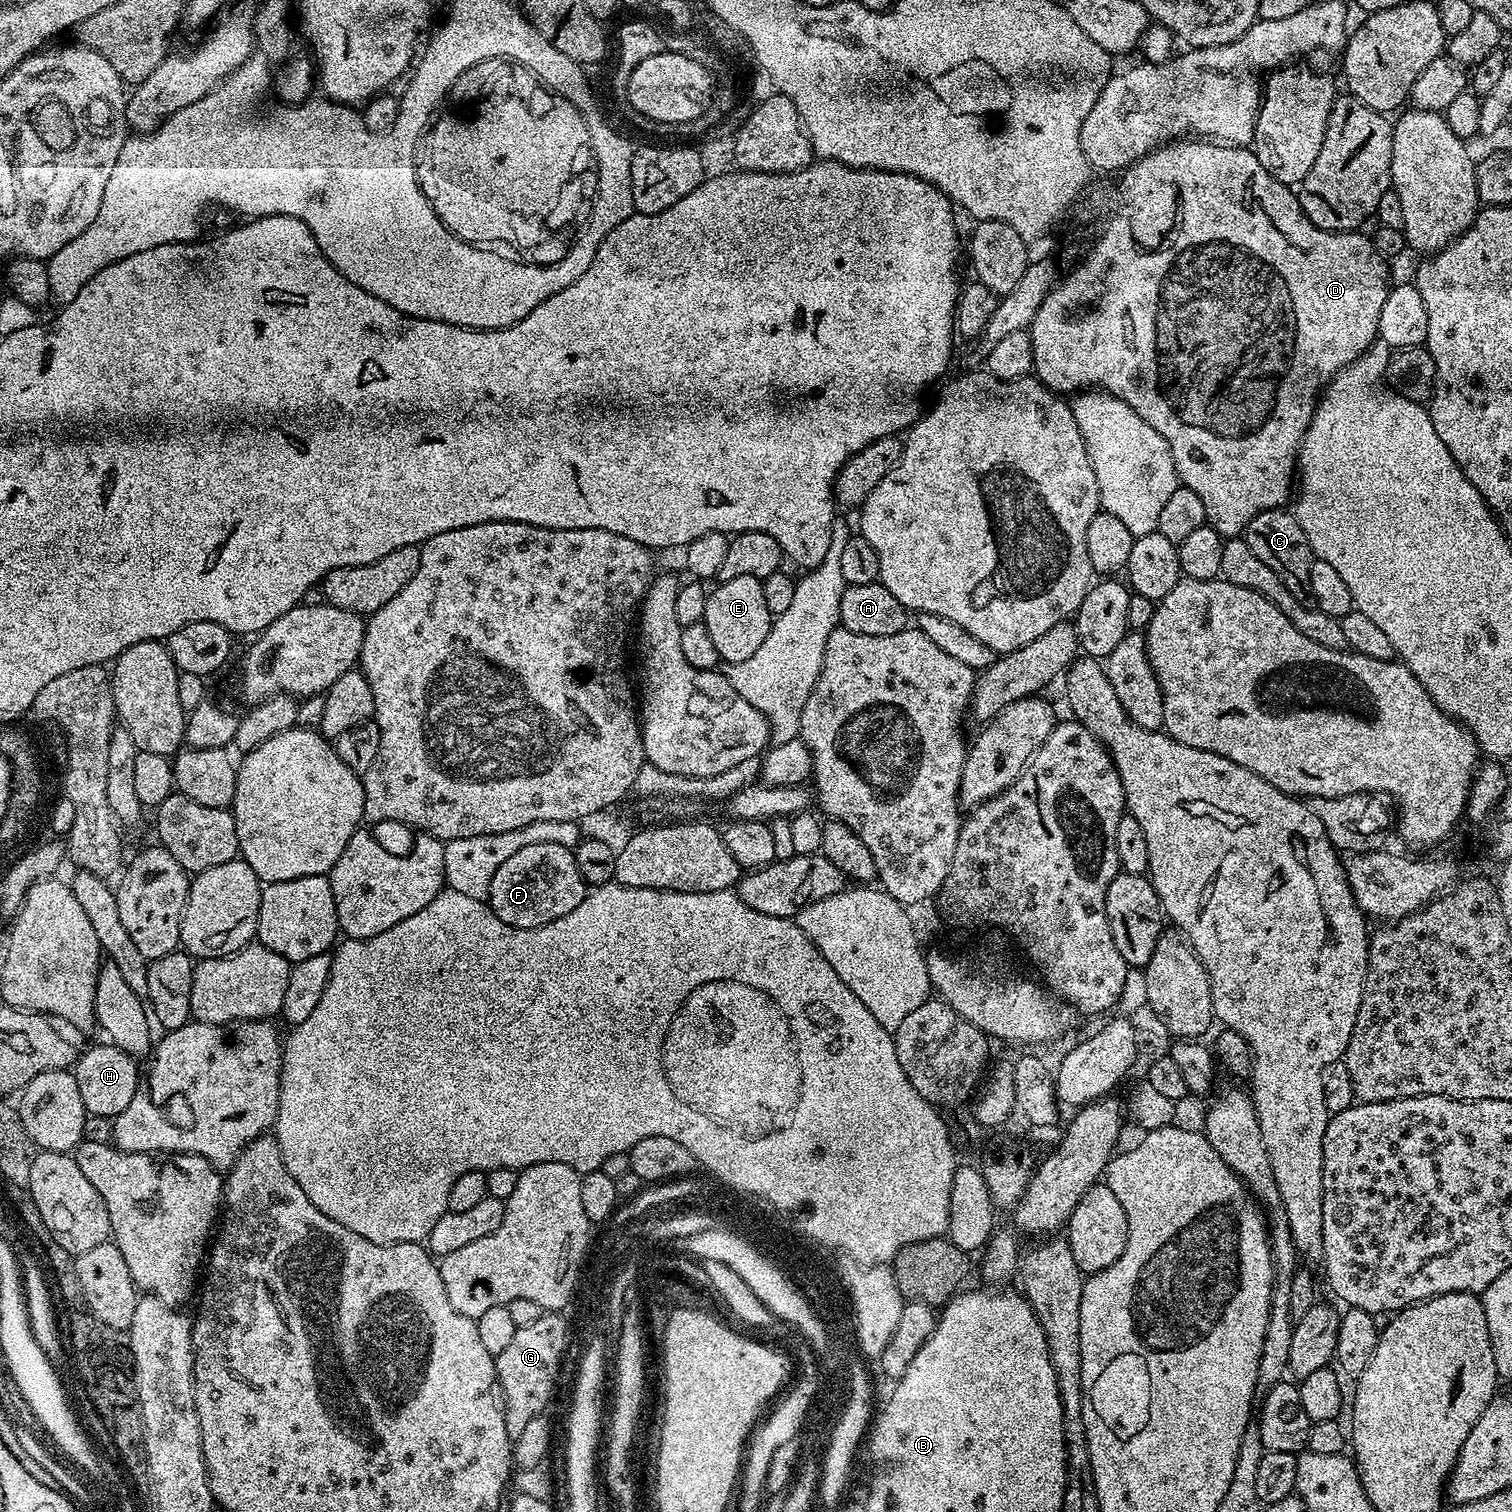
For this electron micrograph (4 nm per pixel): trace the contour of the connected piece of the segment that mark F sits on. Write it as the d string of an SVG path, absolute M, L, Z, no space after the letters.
M543 842L525 846L498 866L487 904L502 922L515 928L541 928L574 910L586 895L582 874L578 874L576 854L566 846Z

